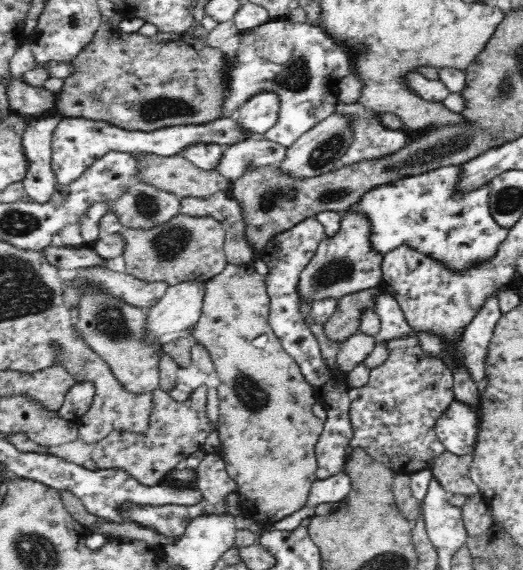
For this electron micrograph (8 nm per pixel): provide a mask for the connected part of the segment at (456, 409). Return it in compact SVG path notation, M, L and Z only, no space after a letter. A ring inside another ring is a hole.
M454 398L448 407L436 423L439 442L456 455L473 453L480 427L479 406Z

